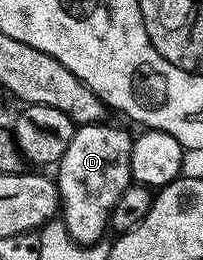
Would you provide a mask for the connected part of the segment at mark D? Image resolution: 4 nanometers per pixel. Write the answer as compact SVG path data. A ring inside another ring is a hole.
M110 121L75 130L68 149L64 149L64 157L56 165L60 218L75 242L94 244L106 235L112 209L116 201L120 201L120 193L132 183L130 158L133 144L132 135L122 127L113 127Z

